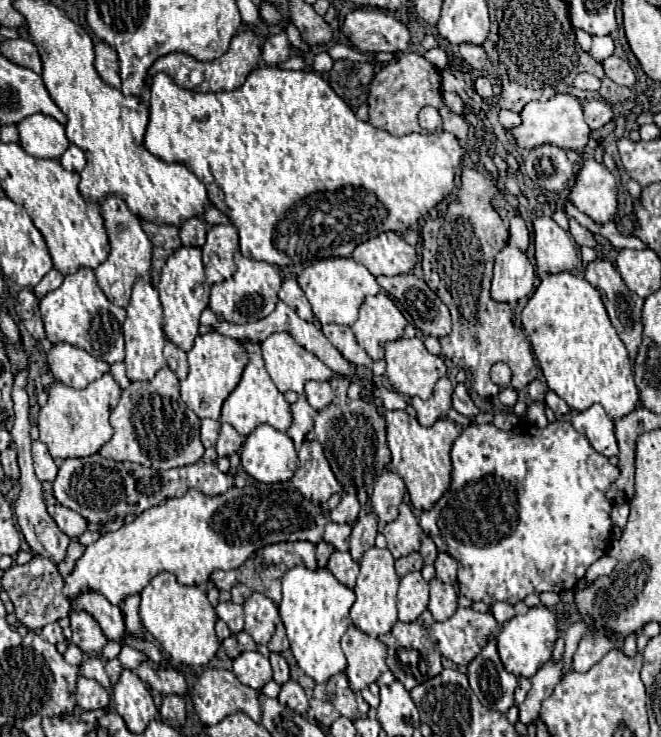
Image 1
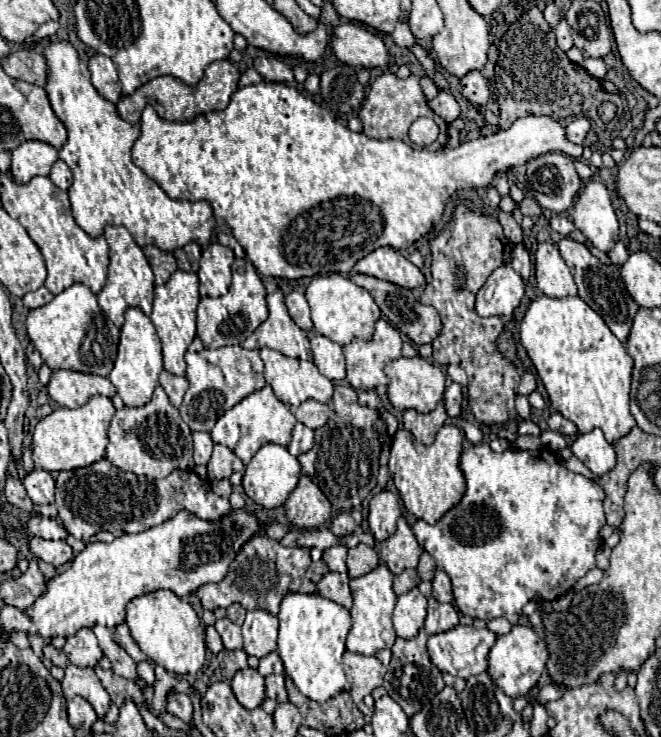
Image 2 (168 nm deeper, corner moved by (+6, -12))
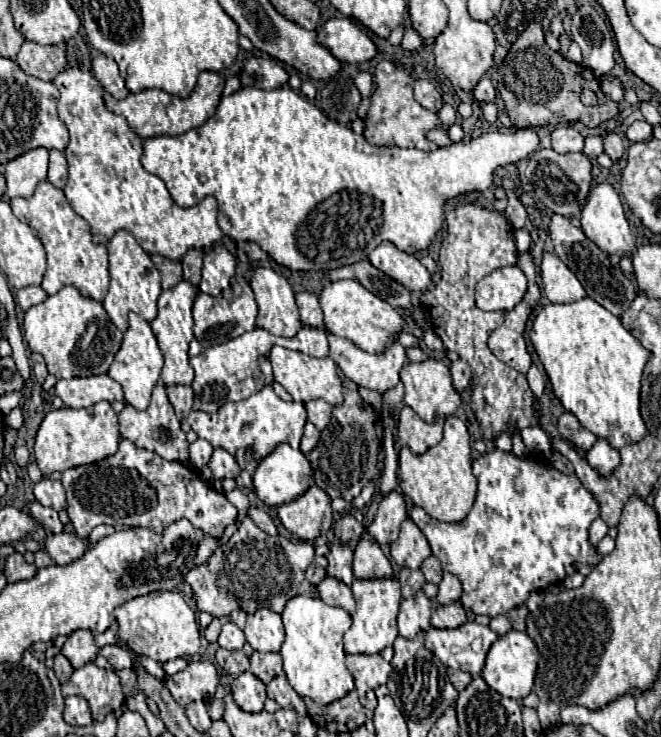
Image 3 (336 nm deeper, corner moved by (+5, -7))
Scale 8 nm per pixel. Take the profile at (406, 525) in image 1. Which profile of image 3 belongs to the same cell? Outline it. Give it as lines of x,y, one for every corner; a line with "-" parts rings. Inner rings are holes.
407,517
401,525
401,533
397,541
391,543
391,559
399,567
419,569
421,563
431,555
429,543
425,535
419,531
419,527

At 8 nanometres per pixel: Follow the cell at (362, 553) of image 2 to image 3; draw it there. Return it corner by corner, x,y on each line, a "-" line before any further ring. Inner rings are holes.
361,539
355,547
353,559
355,579
373,579
373,577
391,577
393,569
381,547
373,539

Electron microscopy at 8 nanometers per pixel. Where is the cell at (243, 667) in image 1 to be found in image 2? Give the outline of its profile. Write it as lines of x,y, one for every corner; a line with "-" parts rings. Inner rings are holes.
254,668
236,672
236,676
232,678
232,690
234,690
234,696
238,698
238,702
248,710
258,708
262,704
262,700
266,698
264,696
264,678

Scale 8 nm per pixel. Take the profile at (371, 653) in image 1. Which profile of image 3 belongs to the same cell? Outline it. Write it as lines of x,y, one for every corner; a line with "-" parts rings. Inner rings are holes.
347,655
347,669
355,679
355,689
363,697
369,689
377,689
387,683
391,665
381,655

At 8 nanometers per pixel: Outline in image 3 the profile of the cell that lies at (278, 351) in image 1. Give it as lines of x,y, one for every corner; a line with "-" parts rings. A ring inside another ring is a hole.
275,345
271,349
271,365
273,365
273,375
279,385
295,399
295,401
309,401
309,399
325,399
329,405
341,405
343,395
341,395
341,379
337,375
337,365
333,359
315,359
309,355
303,355
299,351
291,351
285,347

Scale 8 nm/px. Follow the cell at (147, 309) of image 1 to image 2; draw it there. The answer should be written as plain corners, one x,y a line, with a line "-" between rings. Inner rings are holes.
128,308
124,318
126,322
120,332
118,356
112,372
108,374
108,380
116,386
126,406
138,408
148,404
154,388
158,386
158,374
162,372
162,348
160,348
160,338
156,336
156,328
140,308

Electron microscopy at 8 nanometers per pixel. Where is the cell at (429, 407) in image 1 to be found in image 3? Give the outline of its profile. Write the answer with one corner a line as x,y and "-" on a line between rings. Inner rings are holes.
403,407
399,413
399,439
413,453
425,453
429,447
437,445
443,435
443,417
437,415
433,423
425,423
411,407

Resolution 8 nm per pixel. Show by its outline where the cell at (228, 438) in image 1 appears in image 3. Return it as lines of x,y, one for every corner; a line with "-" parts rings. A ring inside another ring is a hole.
217,447
213,449
211,461
209,461
209,469
213,471
213,477
217,479
225,479
225,477
237,477
241,467
237,465
235,457
231,453
227,453
225,449

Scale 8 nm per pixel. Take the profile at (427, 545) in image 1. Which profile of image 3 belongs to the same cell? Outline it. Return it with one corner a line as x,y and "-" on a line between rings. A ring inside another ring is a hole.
429,555
429,557
423,561
421,571
423,571
425,579
427,579
429,583
435,583
435,585
437,585
437,583
441,581
441,577
443,577
441,563
439,563
439,559
437,559
437,557
433,557
433,555

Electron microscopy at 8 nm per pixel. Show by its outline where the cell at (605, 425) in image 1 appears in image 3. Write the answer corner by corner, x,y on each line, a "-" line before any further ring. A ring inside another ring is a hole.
599,437
599,439
595,441
595,445
593,445
589,451
585,451
585,459
587,459
587,463
589,463
599,475
609,475
609,473
617,467
617,463
621,461
619,451
613,449
613,447
609,445
609,441
603,439
603,437

